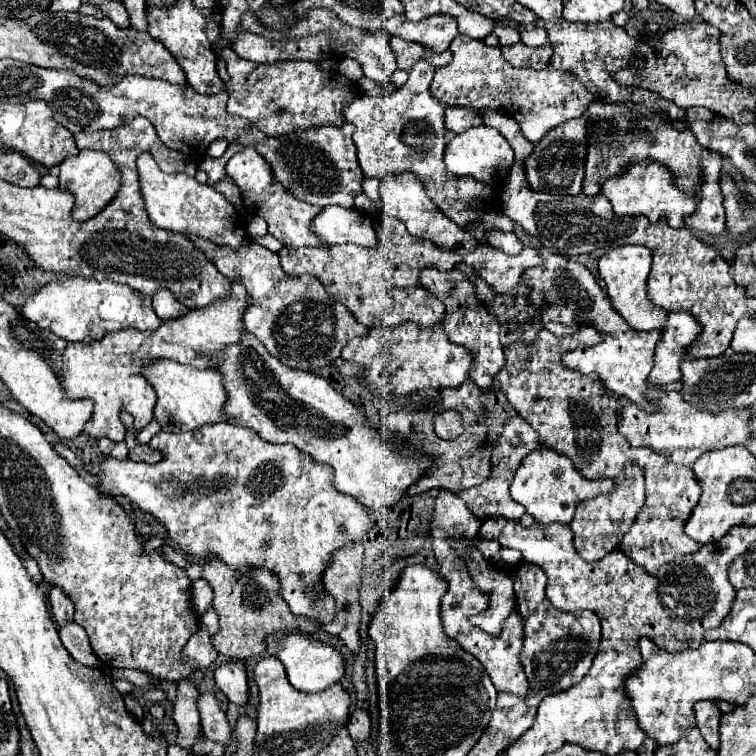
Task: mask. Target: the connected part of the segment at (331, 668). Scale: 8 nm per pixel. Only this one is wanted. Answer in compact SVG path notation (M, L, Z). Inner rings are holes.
M284 634L284 636L278 636L276 642L278 642L276 658L284 664L286 676L288 676L290 684L296 690L300 690L300 692L318 692L318 690L334 686L342 678L344 660L342 660L342 656L336 648L326 646L320 640L300 636L300 634Z

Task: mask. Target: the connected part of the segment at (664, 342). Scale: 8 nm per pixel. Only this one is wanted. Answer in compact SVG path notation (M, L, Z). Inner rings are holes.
M670 312L666 326L662 328L662 338L658 340L654 352L654 368L648 376L650 386L666 386L680 380L678 364L684 356L684 348L696 338L700 324L688 312Z

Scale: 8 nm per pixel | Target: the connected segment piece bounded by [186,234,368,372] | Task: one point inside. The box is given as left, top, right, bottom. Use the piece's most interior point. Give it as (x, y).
(305, 328)

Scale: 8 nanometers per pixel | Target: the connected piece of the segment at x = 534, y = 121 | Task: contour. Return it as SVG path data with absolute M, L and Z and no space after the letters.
M458 36L450 44L454 54L452 64L438 68L432 80L432 94L448 106L470 106L470 108L496 108L516 118L522 134L536 144L550 128L568 118L578 118L586 112L592 96L578 82L570 82L566 72L554 70L528 70L512 68L498 46L486 46L484 42Z

